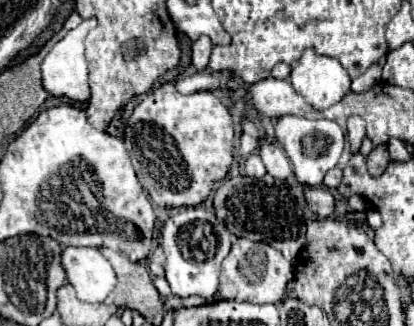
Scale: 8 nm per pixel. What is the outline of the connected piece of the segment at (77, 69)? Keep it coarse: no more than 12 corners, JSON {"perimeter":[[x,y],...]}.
{"perimeter":[[70,30],[42,62],[42,86],[74,102],[90,98],[84,38]]}

